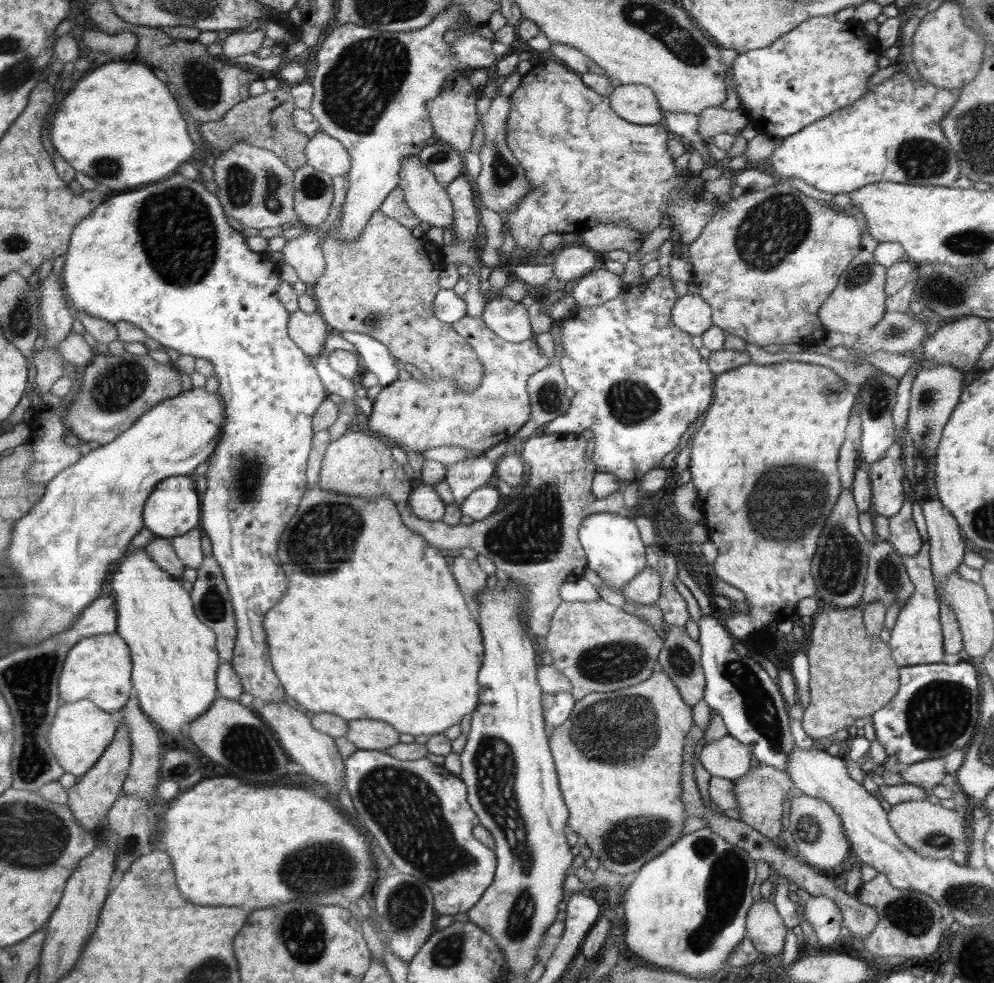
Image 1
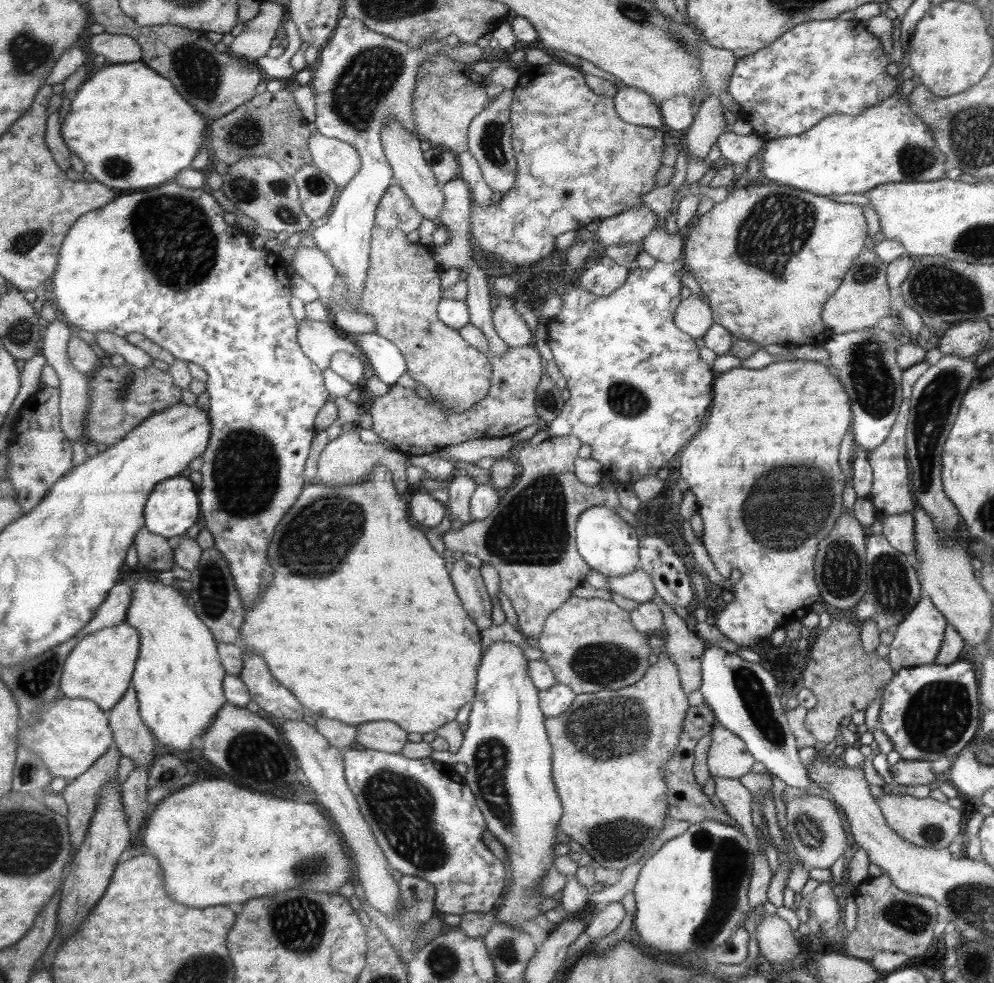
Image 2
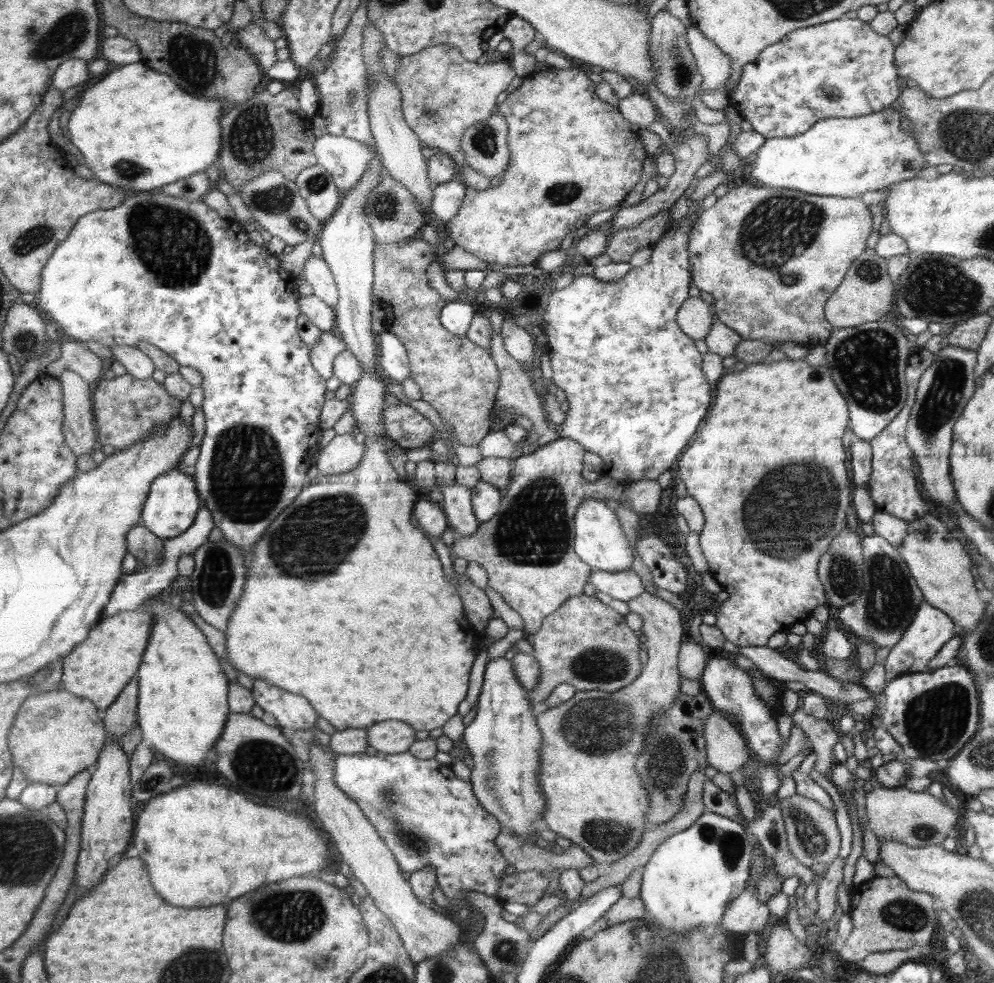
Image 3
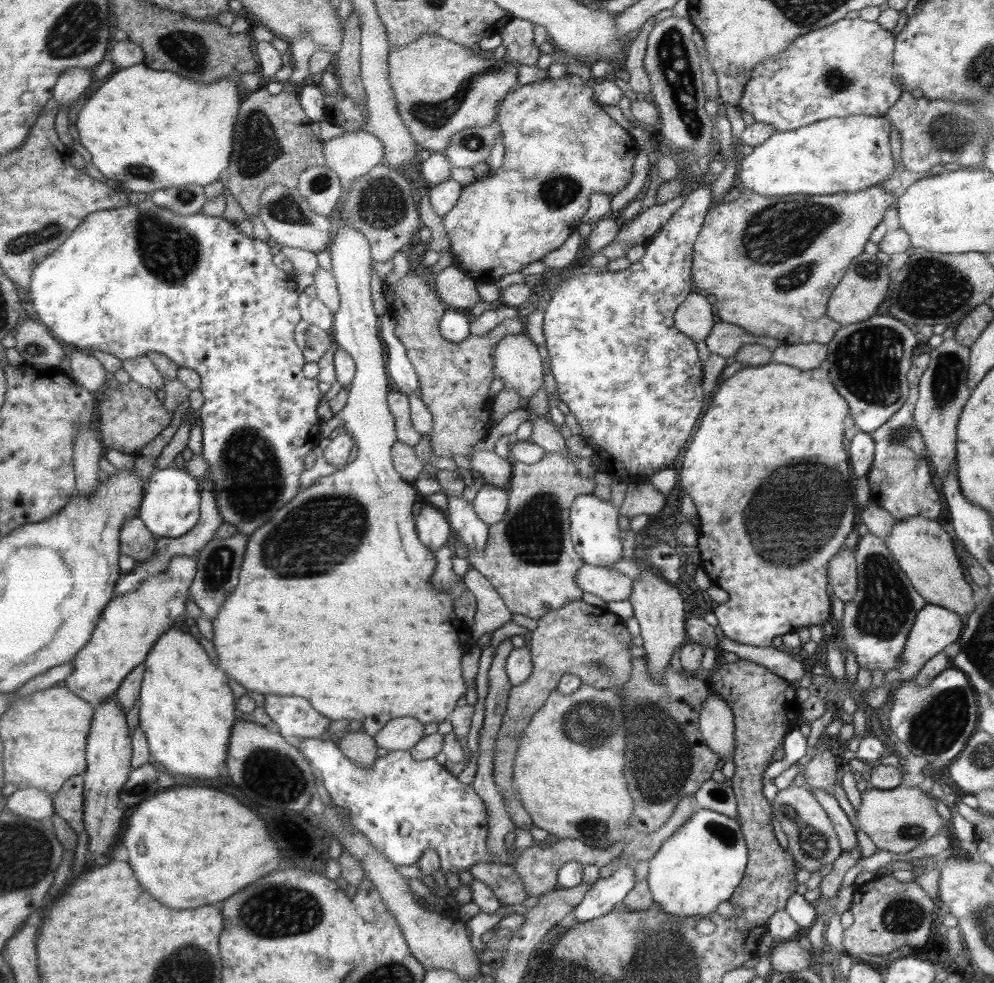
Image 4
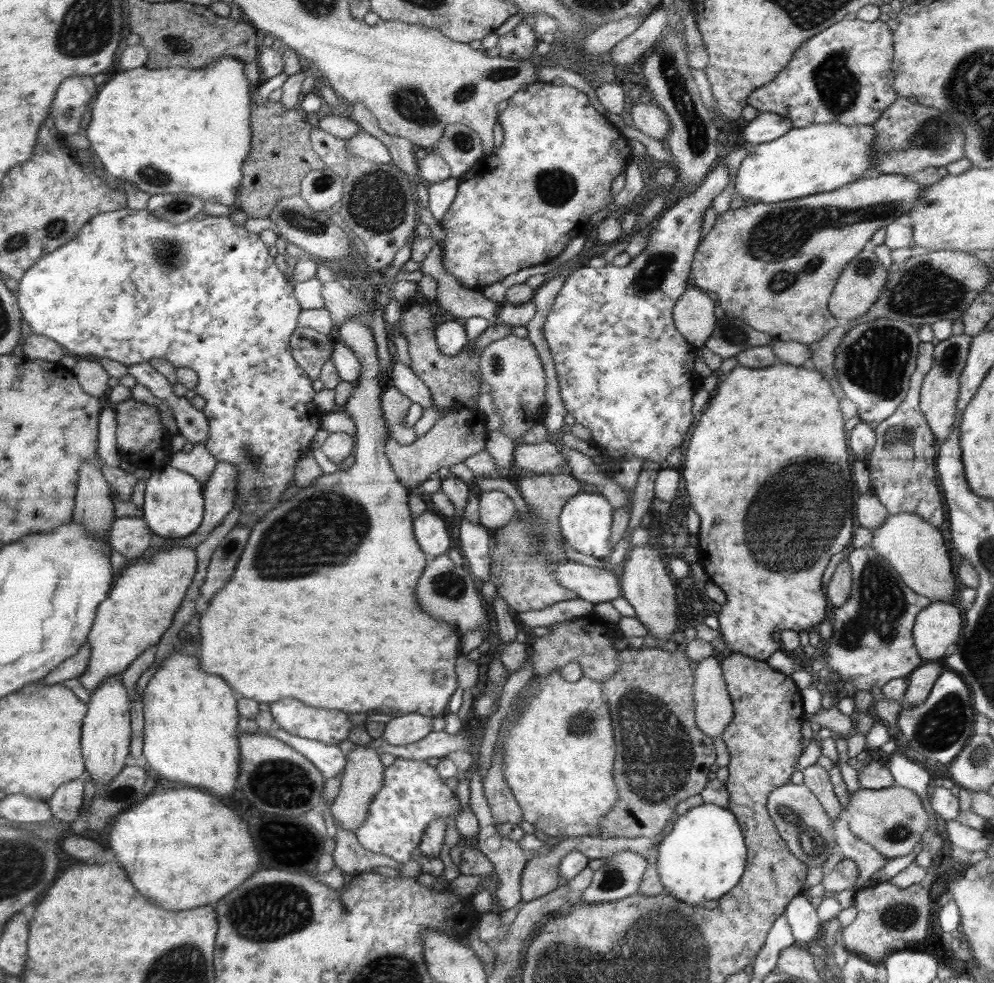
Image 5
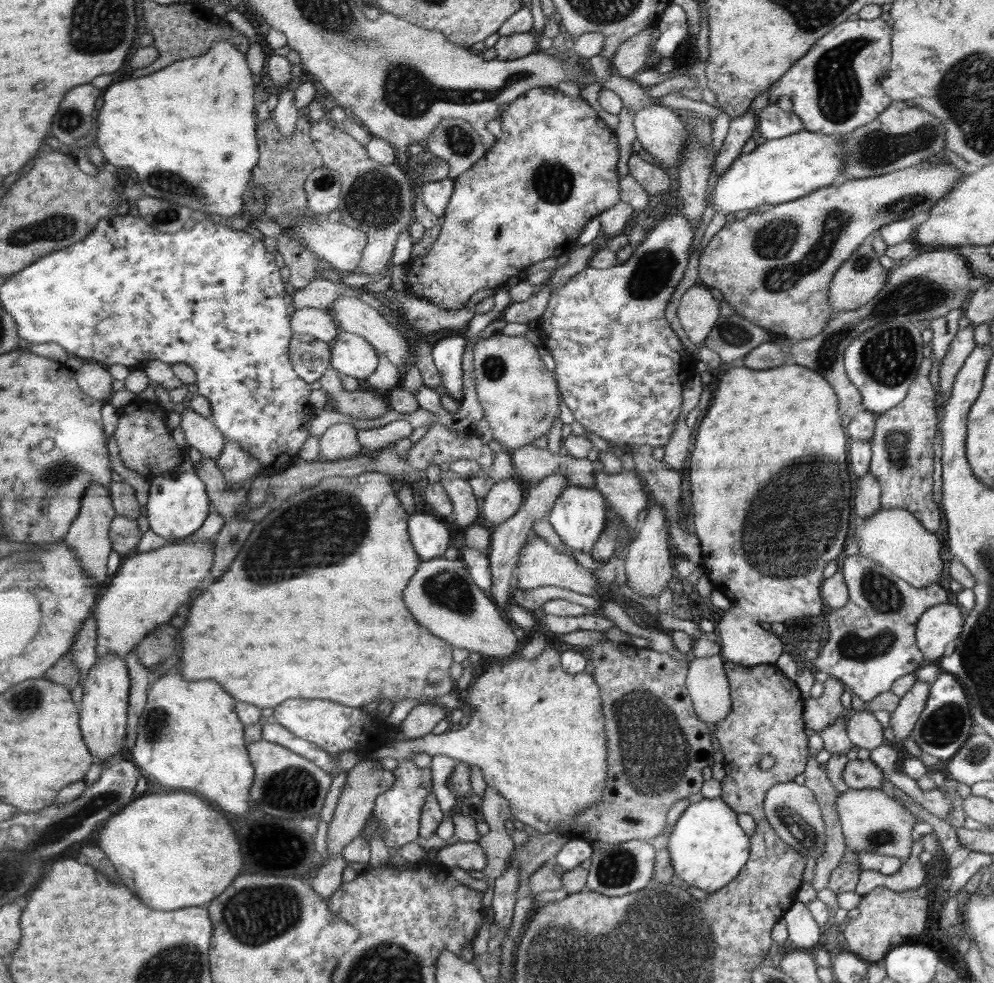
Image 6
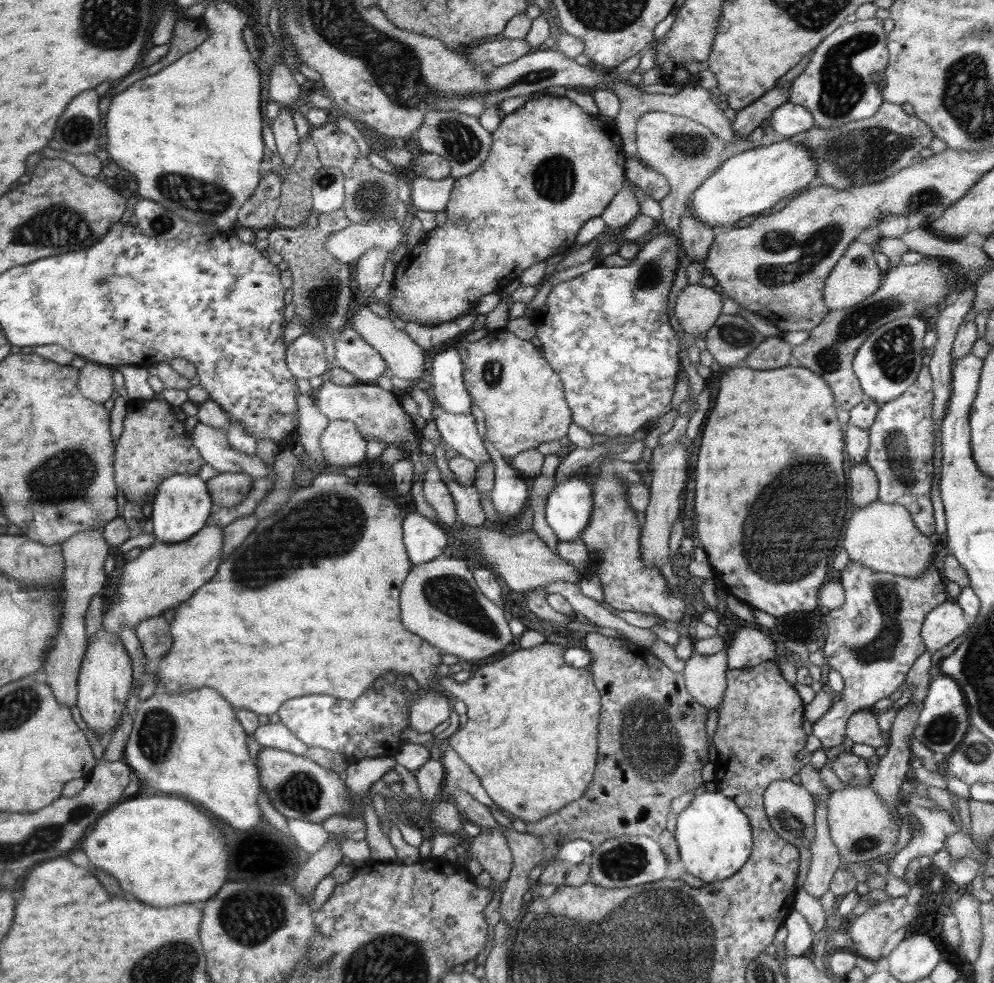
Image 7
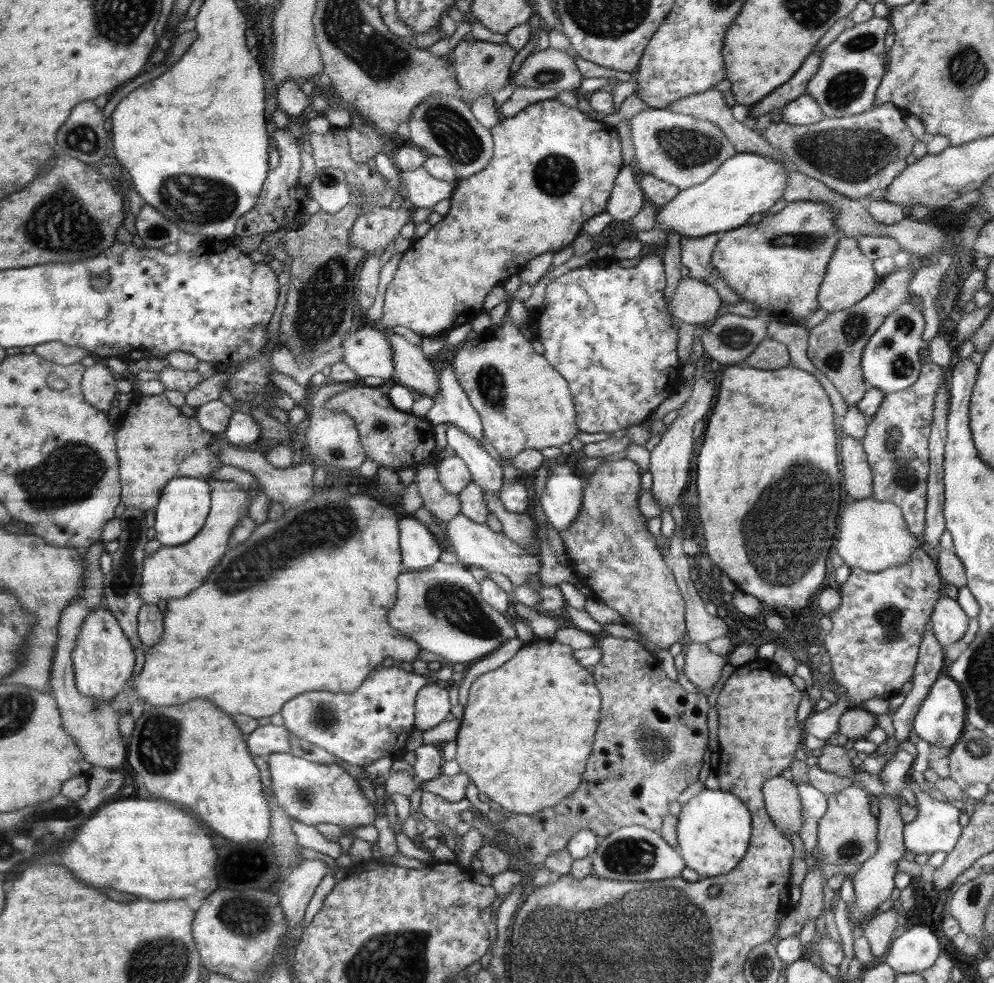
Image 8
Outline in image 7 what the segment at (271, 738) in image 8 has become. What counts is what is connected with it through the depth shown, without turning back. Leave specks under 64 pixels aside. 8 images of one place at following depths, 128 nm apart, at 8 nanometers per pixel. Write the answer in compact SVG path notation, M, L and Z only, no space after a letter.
M280 722L259 725L253 734L262 748L276 748L276 750L307 757L309 747Z

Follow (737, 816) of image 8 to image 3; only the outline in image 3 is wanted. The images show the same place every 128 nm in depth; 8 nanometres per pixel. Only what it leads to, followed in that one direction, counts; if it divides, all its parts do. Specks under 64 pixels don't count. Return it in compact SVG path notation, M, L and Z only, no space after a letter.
M707 811L694 825L661 842L642 869L639 896L648 922L655 921L675 934L705 928L712 935L714 927L722 925L726 907L748 883L753 858L750 838L738 821Z

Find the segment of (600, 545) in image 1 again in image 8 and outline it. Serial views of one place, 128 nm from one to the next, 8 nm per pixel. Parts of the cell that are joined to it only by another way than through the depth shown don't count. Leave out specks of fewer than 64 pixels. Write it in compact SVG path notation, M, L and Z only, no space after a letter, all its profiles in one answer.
M553 461L550 468L539 501L548 522L560 533L579 515L585 485L581 476L567 464L558 465Z

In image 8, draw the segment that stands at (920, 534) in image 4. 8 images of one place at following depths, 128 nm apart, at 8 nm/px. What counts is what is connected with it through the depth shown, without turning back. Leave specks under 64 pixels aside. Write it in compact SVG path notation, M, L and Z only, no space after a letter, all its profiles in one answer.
M874 497L855 500L842 510L838 519L838 534L833 548L844 564L868 572L880 572L892 566L901 566L911 558L912 551L921 548L921 540L907 527L900 507L880 502Z

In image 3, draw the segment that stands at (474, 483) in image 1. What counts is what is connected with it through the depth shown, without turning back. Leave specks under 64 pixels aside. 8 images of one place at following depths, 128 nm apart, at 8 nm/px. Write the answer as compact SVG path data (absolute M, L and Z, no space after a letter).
M457 482L452 486L438 485L438 488L443 494L440 505L449 526L457 536L470 536L480 524L473 511L470 488Z

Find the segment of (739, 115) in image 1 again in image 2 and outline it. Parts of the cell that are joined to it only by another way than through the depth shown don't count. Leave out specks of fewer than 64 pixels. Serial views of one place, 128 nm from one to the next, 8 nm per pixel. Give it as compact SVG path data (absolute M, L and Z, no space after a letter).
M708 95L704 99L693 118L693 123L689 126L686 142L688 143L688 159L707 160L708 152L712 146L717 144L718 137L726 129L726 120L724 117L725 108L722 107L718 95Z

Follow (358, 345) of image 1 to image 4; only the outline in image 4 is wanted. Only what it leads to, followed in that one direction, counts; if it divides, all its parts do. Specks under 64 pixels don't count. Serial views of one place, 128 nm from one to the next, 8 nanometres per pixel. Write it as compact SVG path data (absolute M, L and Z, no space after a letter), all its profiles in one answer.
M388 312L381 317L382 328L380 328L379 336L386 349L388 376L402 394L407 396L407 394L416 393L420 396L420 383L416 371L407 357L406 347L400 343L394 334L397 326L396 319Z

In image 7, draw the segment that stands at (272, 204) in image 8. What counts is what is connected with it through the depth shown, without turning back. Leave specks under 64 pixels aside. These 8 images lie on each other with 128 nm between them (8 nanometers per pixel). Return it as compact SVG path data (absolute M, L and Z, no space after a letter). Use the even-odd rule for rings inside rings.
M282 108L279 115L275 119L269 120L268 123L275 136L277 153L281 156L285 167L291 167L300 150L299 142L301 141L296 133L296 127L294 127L292 110ZM266 171L264 173L254 194L244 202L237 212L237 228L258 230L278 227L275 222L275 212L280 206L282 179L275 172Z

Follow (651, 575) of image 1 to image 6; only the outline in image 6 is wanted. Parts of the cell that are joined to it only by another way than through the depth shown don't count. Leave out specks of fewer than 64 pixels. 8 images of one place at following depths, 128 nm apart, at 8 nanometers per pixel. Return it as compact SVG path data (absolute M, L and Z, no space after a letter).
M533 534L527 542L526 547L520 551L520 560L517 564L514 576L517 586L523 589L533 589L539 586L560 586L577 592L582 597L598 596L596 593L597 580L592 569L584 568L578 564L574 557L564 554L549 546L544 539Z

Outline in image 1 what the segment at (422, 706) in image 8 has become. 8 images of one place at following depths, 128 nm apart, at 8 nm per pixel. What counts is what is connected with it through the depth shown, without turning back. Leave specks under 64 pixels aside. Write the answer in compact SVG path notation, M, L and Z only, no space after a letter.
M368 718L351 720L347 723L348 730L345 737L356 745L357 749L382 751L400 744L400 732L390 724L384 724L378 720L368 720Z

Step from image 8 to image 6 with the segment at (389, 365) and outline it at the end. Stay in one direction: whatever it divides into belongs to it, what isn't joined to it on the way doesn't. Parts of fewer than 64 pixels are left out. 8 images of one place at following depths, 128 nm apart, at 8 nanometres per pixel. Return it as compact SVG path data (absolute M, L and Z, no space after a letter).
M340 331L331 344L331 367L346 376L367 379L378 366L377 352L364 338Z

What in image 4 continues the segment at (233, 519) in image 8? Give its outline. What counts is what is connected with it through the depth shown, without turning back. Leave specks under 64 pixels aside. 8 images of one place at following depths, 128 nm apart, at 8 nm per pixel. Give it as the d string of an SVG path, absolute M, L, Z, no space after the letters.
M176 555L158 576L147 576L136 590L113 597L103 607L90 640L71 660L72 674L65 680L68 690L87 700L94 709L115 690L138 664L145 662L158 637L168 630L178 616L185 614L189 586L197 571L197 561L191 555Z

